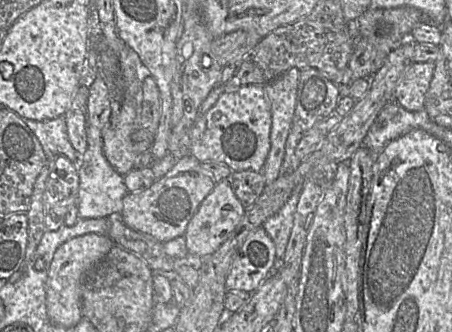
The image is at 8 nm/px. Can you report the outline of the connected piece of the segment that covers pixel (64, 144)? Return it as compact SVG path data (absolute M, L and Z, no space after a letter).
M64 115L46 121L23 120L37 137L48 159L63 155L77 167L79 172L83 159L76 157L76 150L72 147L68 137Z

